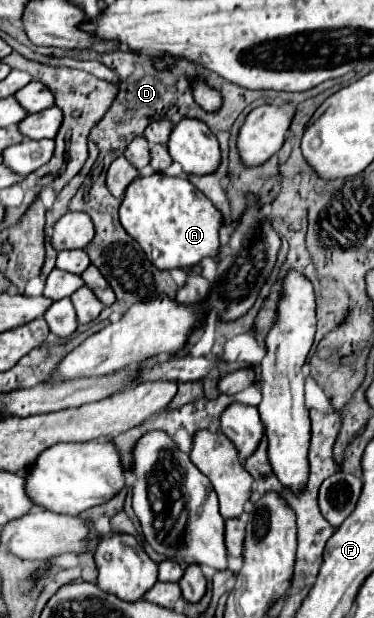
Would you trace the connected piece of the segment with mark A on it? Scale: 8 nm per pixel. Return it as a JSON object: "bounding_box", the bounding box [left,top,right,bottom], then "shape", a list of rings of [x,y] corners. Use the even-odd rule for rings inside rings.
{"bounding_box":[120,173,224,271],"shape":[[[154,173],[150,177],[138,177],[124,195],[124,201],[120,205],[120,223],[124,231],[138,241],[138,245],[144,249],[148,259],[166,271],[172,269],[194,269],[200,265],[204,257],[218,257],[220,253],[220,239],[218,231],[224,225],[222,213],[212,205],[208,197],[202,195],[188,179],[182,177],[168,177],[164,173]]]}

